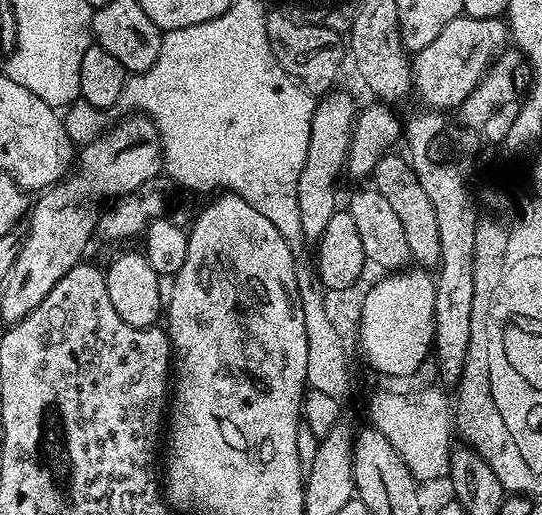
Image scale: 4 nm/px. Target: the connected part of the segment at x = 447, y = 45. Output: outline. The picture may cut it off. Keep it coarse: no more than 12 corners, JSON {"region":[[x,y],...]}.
{"region":[[501,18],[451,20],[412,55],[412,93],[456,111],[510,41]]}

